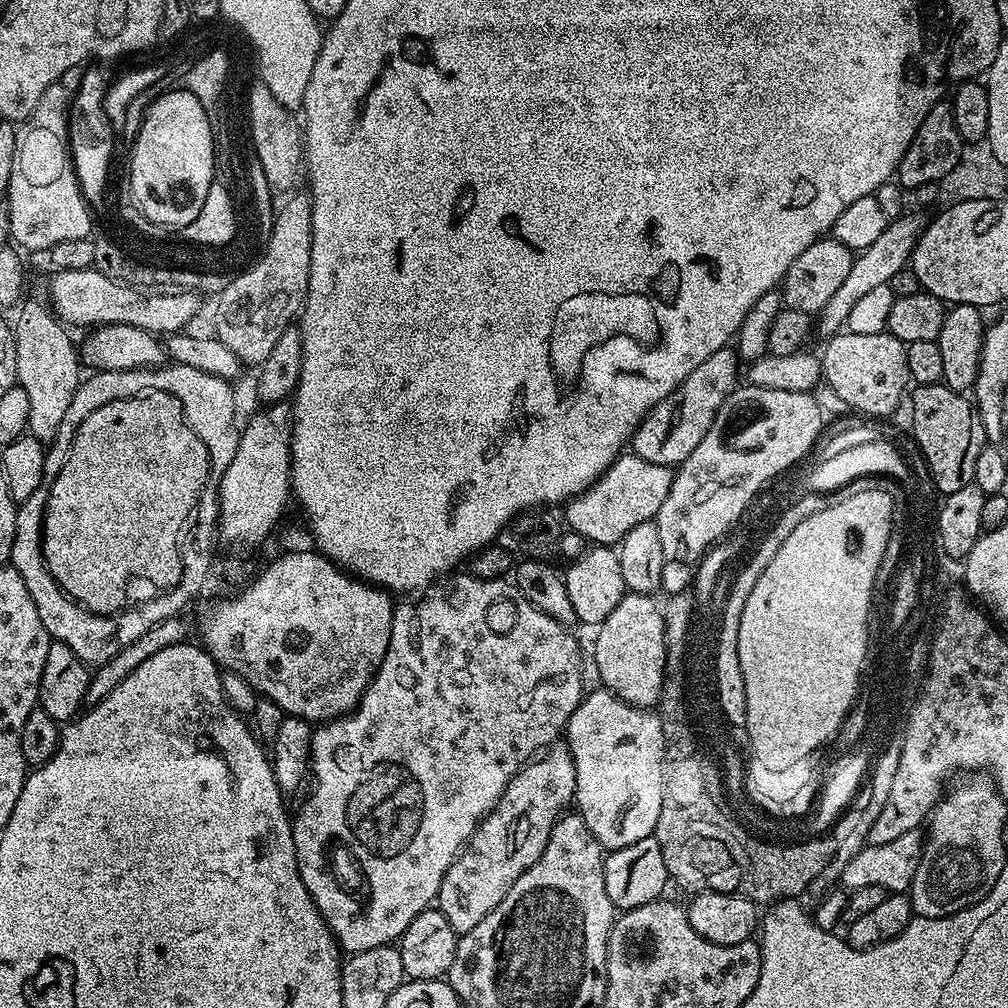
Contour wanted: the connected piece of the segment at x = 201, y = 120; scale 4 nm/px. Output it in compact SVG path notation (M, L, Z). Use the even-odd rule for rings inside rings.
M185 90L164 92L148 108L144 121L140 124L140 133L136 136L136 145L132 148L132 176L130 182L136 188L138 206L145 211L146 218L165 226L186 226L198 218L202 202L206 202L206 190L214 183L214 173L218 159L212 141L210 123L202 103L194 94Z

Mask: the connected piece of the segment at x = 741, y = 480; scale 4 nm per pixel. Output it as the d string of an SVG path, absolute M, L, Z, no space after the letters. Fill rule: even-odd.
M740 386L716 411L706 438L694 446L694 454L675 469L670 494L662 502L654 523L658 526L658 538L662 538L662 582L661 589L668 596L689 591L694 580L694 565L723 537L732 532L737 520L748 508L756 493L774 479L779 472L796 464L821 439L826 415L812 392L792 390L766 390L751 386Z

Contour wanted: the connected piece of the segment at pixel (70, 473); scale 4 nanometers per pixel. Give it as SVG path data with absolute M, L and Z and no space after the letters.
M146 392L143 396L131 396L114 402L106 402L106 406L98 406L98 410L94 410L94 414L90 414L90 418L86 418L86 422L78 426L74 434L74 442L70 446L70 454L66 458L66 466L62 466L54 482L47 485L48 501L44 507L44 518L40 529L40 555L44 557L54 582L58 582L58 586L67 594L69 600L76 601L88 612L94 608L100 611L116 608L116 605L120 604L123 599L124 580L129 580L136 572L140 573L140 578L151 577L157 584L172 584L180 571L176 562L173 537L176 536L176 530L180 527L184 513L198 502L207 480L208 451L204 440L198 438L194 430L190 430L184 417L182 402L178 398L174 398L168 392Z

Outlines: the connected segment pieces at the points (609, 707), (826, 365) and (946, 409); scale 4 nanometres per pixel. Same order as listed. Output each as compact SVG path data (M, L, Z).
M603 686L597 689L597 692L589 691L581 699L574 714L570 714L566 747L576 761L574 804L580 807L577 808L578 815L586 822L590 834L594 834L601 848L615 850L634 846L634 842L642 842L642 838L655 833L658 813L662 811L662 790L666 779L666 764L663 764L663 760L666 760L666 733L661 717L655 711L635 708Z
M841 330L834 336L827 337L824 352L819 353L820 371L822 380L839 398L849 406L853 413L865 412L868 416L888 416L900 404L900 399L905 399L910 388L908 363L906 362L907 347L898 338L894 338L887 330L878 334L854 334Z
M943 382L913 387L910 400L911 396L915 447L924 456L935 491L944 496L954 494L954 490L972 483L978 454L982 454L986 443L980 413L965 393L950 390Z

